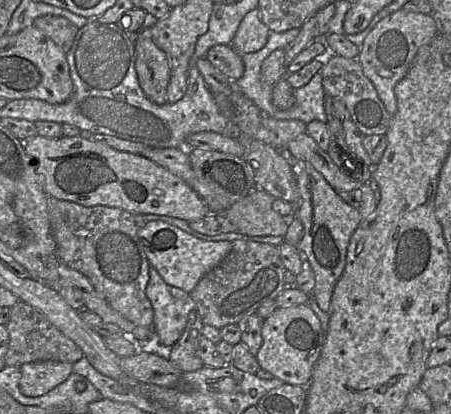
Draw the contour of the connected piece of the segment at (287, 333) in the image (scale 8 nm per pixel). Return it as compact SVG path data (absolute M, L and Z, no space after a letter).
M306 303L289 308L277 308L264 319L261 335L262 345L255 356L260 368L285 384L308 387L314 363L320 355L325 338L320 321L310 306Z

